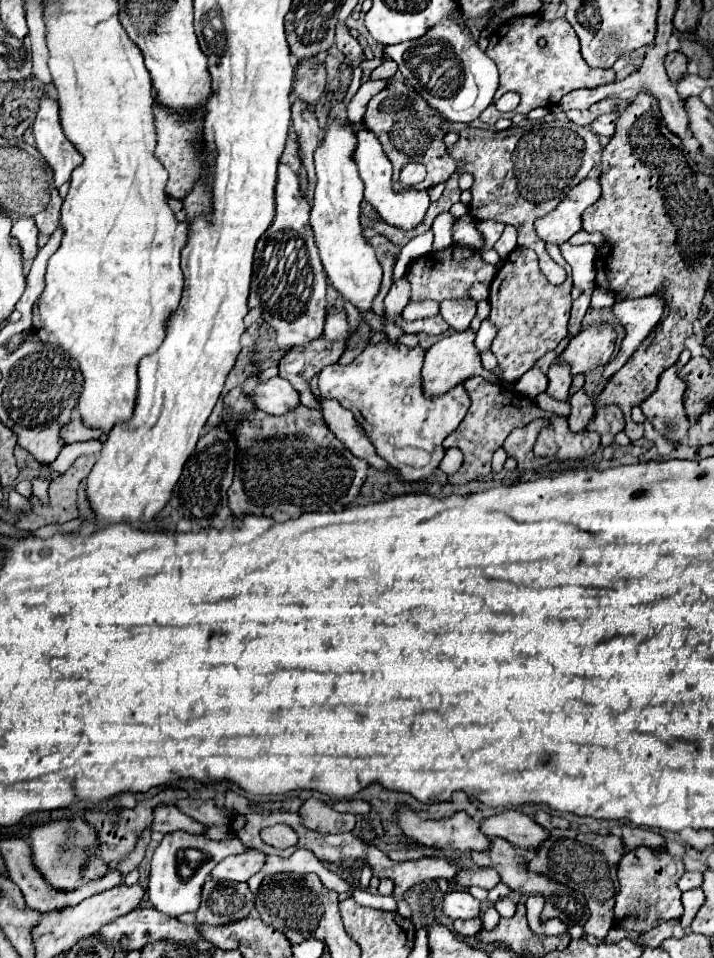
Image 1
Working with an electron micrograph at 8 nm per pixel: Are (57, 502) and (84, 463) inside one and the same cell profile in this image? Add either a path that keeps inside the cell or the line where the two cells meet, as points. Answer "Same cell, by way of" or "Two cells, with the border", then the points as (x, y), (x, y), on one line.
Same cell, by way of (69, 482)

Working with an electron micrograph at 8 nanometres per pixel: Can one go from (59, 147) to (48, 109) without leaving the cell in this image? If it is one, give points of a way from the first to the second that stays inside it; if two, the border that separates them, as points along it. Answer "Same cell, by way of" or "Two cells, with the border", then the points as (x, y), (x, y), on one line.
Same cell, by way of (55, 129)

